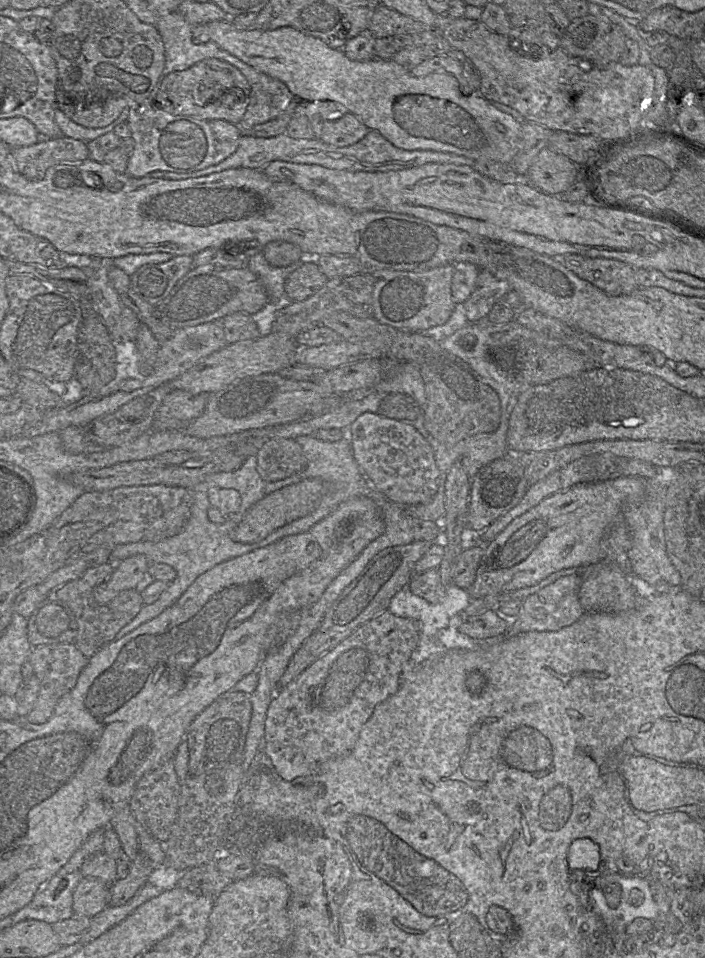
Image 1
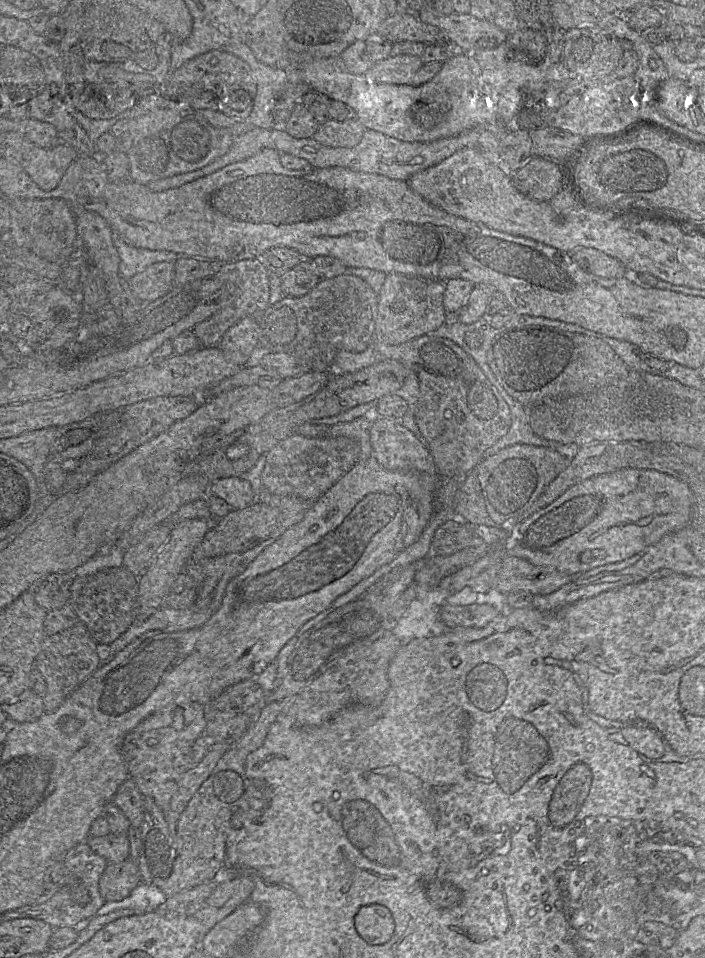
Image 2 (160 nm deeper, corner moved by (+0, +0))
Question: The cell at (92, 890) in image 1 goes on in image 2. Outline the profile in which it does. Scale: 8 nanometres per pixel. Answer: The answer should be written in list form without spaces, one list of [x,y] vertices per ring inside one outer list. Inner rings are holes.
[[[128,857],[122,862],[109,863],[99,879],[99,891],[106,902],[127,897],[141,882],[136,859]]]

